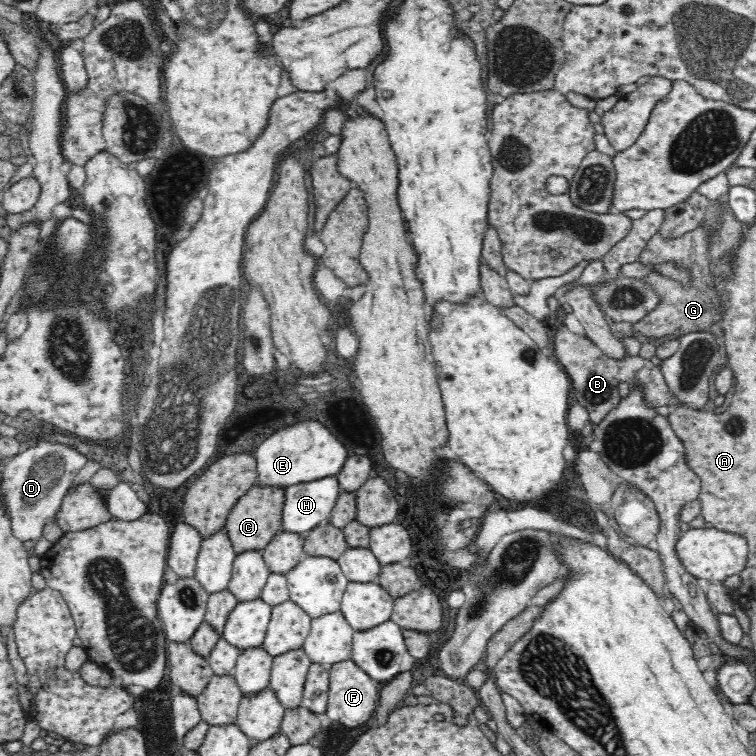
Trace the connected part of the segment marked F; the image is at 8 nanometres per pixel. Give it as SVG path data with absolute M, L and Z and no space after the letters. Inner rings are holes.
M351 661L334 664L330 670L329 696L326 714L318 714L320 725L328 727L331 722L340 722L346 728L358 728L366 724L368 720L373 722L372 716L376 710L377 702L380 700L380 685L374 682L362 669Z

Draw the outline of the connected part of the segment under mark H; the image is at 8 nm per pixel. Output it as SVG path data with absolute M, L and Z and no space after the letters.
M335 476L296 484L284 491L281 530L300 536L327 522L340 494Z

